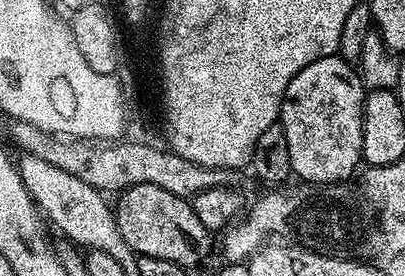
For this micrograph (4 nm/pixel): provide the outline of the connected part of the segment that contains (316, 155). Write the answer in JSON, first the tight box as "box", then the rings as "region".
{"box":[281,56,364,184],"region":[[[338,56],[317,60],[293,76],[283,93],[281,125],[288,140],[291,173],[295,178],[343,184],[355,169],[360,169],[364,97],[359,70]]]}

